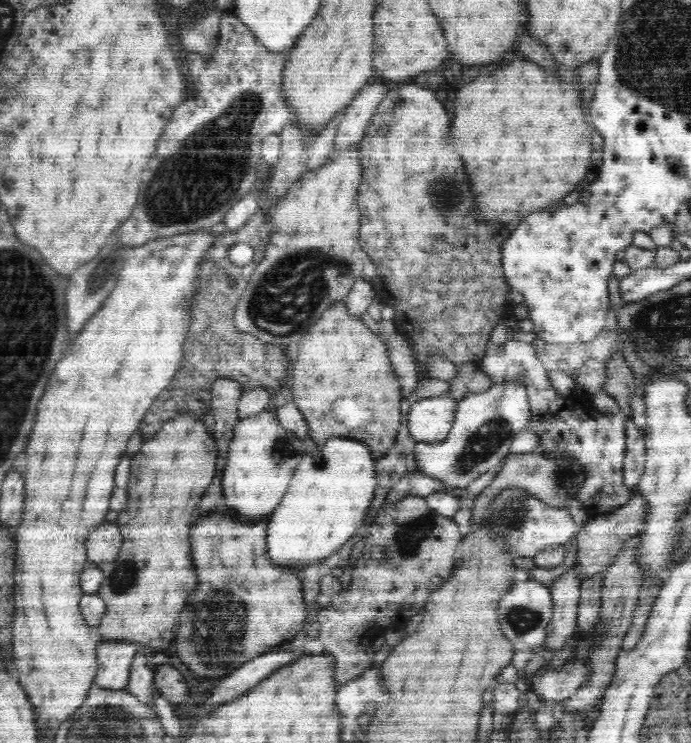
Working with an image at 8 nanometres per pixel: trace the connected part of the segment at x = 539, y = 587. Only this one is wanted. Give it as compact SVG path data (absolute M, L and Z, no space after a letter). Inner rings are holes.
M534 579L514 582L504 597L501 597L500 605L496 608L497 622L500 623L504 636L513 644L522 642L530 649L539 647L546 639L553 614L554 604L550 588Z

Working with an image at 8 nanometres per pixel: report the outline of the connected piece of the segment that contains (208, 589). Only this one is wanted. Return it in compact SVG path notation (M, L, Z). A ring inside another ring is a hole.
M212 512L196 520L190 530L192 558L198 570L198 586L194 594L188 598L186 608L180 612L176 654L198 676L210 680L224 678L236 666L252 660L254 656L268 652L270 648L282 642L290 642L306 624L307 613L302 580L294 570L280 568L272 564L272 560L268 560L266 530L268 520L262 520L260 524L236 524L236 520L228 516L228 512ZM204 562L222 562L238 566L204 566Z

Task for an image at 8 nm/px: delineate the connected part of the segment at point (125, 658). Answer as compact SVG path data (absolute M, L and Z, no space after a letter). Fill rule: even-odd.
M99 642L97 648L98 671L93 680L94 686L119 691L128 686L135 654L140 646L128 642Z

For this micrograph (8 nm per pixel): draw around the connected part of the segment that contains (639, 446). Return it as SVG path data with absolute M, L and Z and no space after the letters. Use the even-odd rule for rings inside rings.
M626 419L626 454L623 466L623 481L633 491L639 484L645 469L645 438L644 431L634 423L634 419Z

